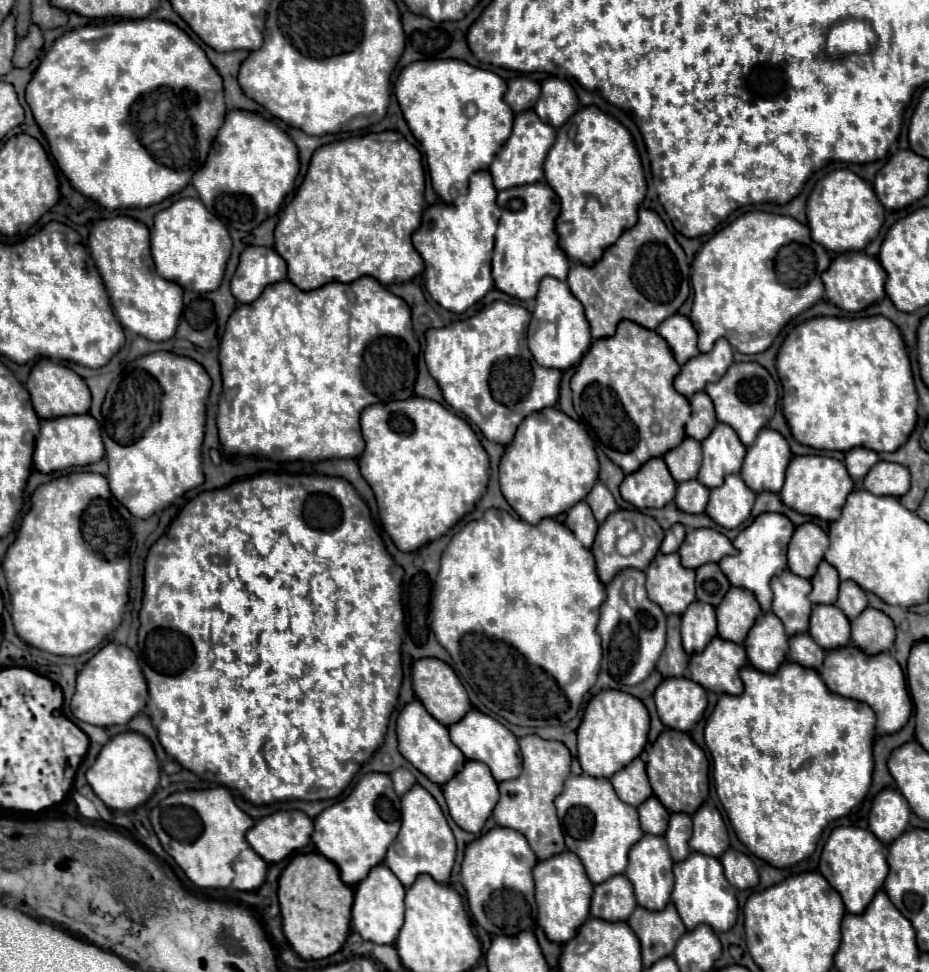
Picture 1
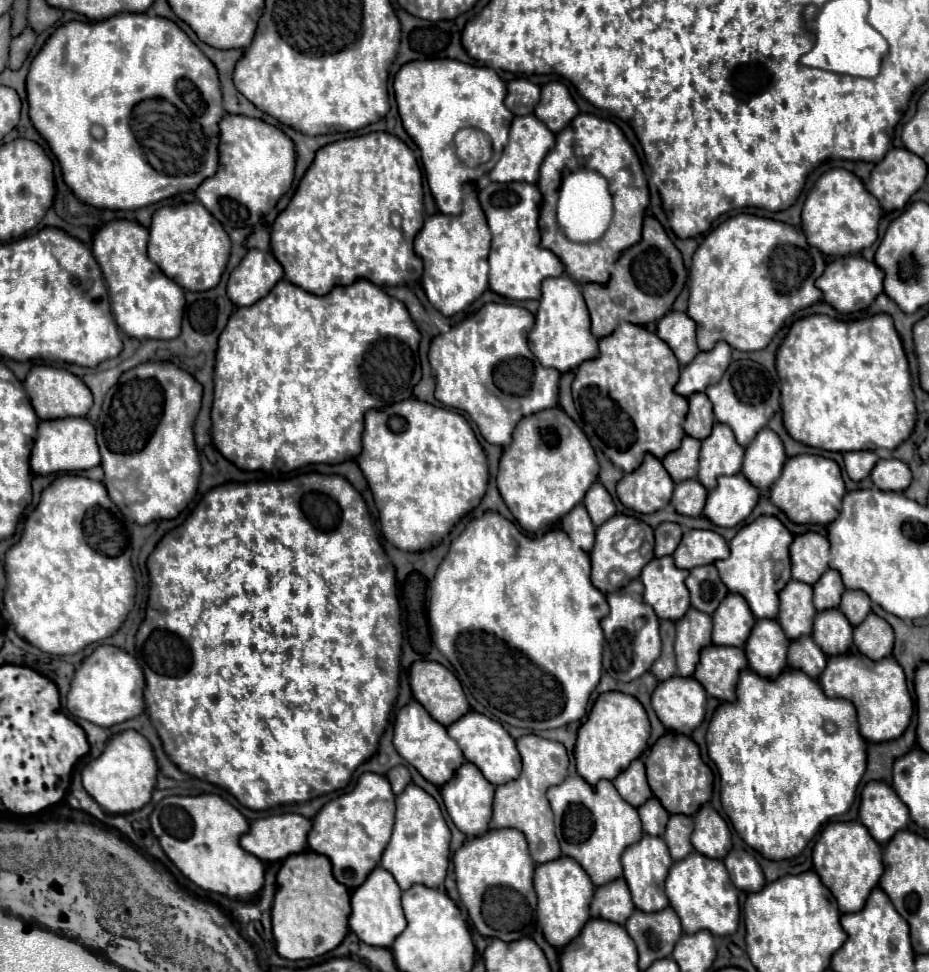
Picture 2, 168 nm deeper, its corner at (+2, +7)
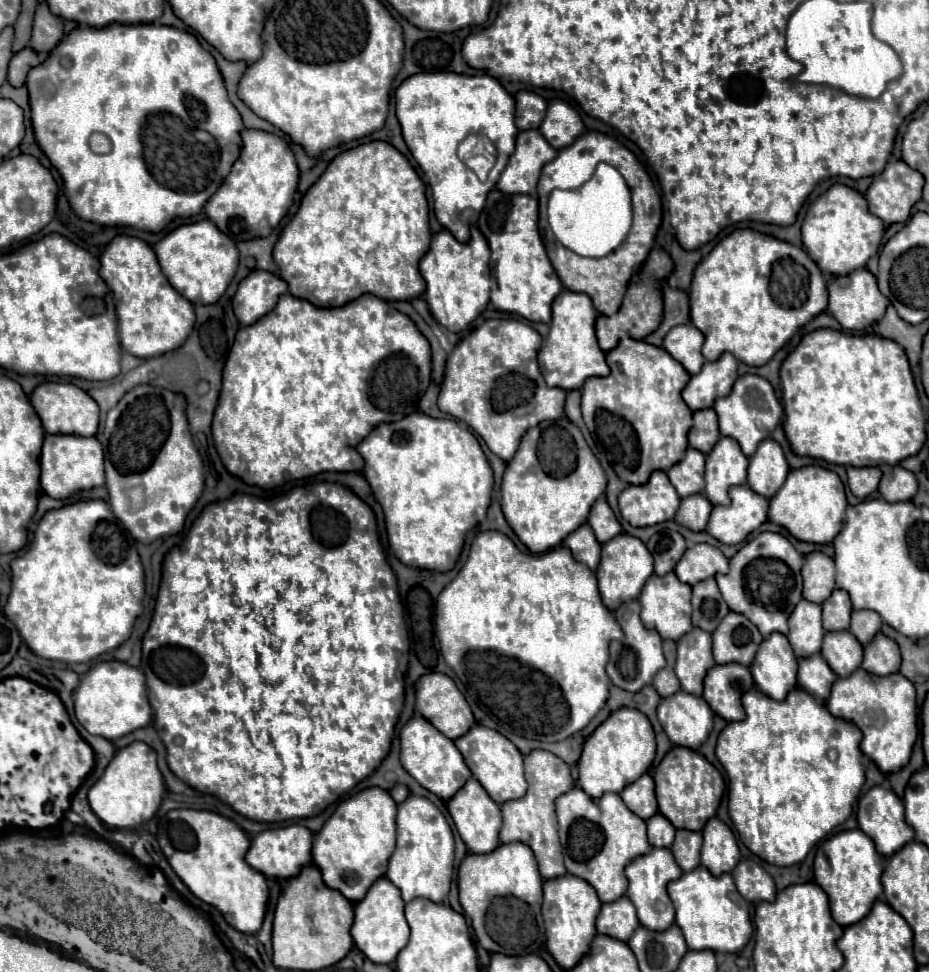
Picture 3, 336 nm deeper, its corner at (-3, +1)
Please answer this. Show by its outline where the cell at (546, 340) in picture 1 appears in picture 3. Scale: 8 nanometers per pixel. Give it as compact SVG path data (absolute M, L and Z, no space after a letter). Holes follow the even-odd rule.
M567 289L557 295L557 299L553 301L551 331L539 351L539 367L549 387L561 387L565 391L573 391L573 389L581 389L589 377L609 375L605 353L597 345L595 319L597 319L597 311L589 295L573 293Z

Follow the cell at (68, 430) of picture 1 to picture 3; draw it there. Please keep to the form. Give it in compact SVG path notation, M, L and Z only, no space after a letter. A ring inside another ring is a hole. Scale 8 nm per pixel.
M47 435L41 451L41 487L53 499L67 499L79 491L105 485L103 449L95 437L77 435Z

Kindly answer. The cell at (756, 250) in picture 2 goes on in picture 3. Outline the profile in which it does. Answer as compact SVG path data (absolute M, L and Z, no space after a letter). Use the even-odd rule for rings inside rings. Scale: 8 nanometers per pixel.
M737 229L721 239L697 265L689 289L689 301L691 323L705 335L703 357L707 361L719 359L721 353L729 351L745 365L761 367L795 335L799 327L827 309L827 285L819 267L801 247L761 235L753 229Z

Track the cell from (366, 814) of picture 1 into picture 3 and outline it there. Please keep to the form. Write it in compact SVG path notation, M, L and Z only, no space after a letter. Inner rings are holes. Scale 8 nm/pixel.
M369 787L335 809L313 841L313 863L321 871L327 887L341 891L353 903L367 895L369 887L385 875L395 849L395 815L397 803L379 787Z

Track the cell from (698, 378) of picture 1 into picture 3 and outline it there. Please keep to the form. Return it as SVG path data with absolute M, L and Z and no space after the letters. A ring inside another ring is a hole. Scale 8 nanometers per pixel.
M725 353L717 361L707 361L703 369L689 379L683 391L683 399L691 411L699 411L701 407L713 407L715 399L729 395L735 379L737 359Z

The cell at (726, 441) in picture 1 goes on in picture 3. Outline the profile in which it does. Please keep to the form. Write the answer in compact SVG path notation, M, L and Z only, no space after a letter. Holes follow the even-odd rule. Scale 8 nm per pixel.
M721 437L719 443L713 447L713 451L706 456L705 463L705 497L713 505L729 505L729 487L731 485L743 485L747 481L747 457L741 453L739 443L731 437Z

